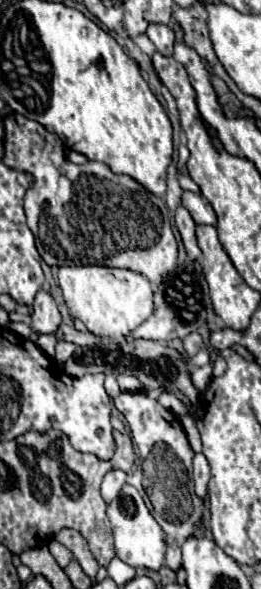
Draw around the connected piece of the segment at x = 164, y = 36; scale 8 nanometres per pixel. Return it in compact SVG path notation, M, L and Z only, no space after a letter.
M151 25L151 29L147 29L147 37L155 45L157 53L161 53L165 57L171 57L173 55L175 35L173 35L173 29L171 27L167 27L167 25Z

